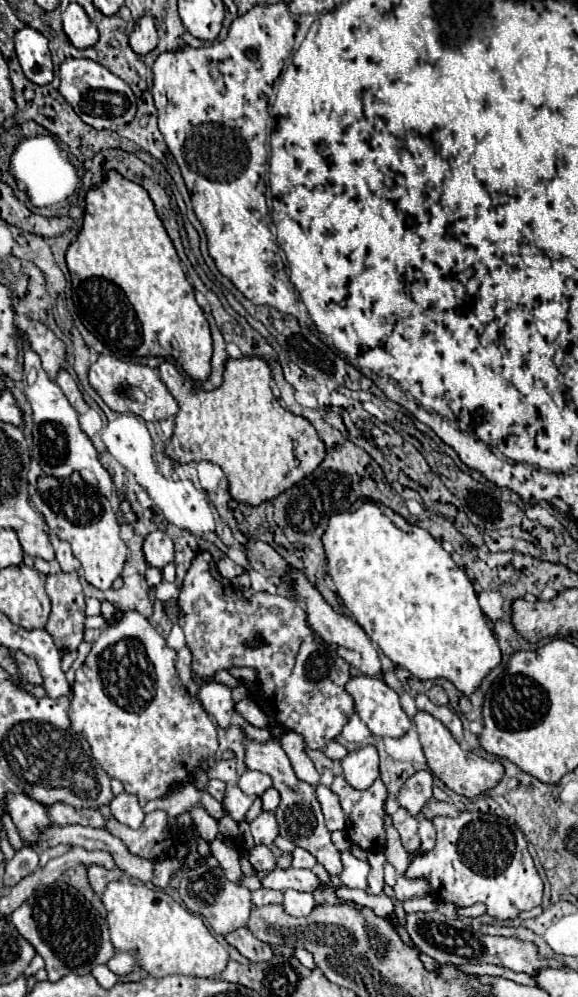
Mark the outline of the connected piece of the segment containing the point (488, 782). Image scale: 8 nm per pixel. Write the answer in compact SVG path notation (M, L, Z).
M418 711L414 715L414 723L418 727L420 743L422 743L430 771L454 793L464 795L464 797L476 797L476 795L482 795L488 789L492 789L502 779L504 767L500 761L488 761L488 759L482 759L474 753L464 753L460 749L460 745L454 741L452 733L438 719L434 719L430 713Z

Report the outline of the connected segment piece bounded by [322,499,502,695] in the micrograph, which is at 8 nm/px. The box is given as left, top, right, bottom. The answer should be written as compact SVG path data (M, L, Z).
M358 499L350 511L330 517L322 543L328 575L336 585L338 597L394 665L408 669L420 679L444 677L460 693L472 695L480 681L502 661L498 641L486 623L470 579L428 531L410 525L402 515L382 503Z

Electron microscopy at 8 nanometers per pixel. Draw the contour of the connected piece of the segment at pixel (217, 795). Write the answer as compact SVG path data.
M218 779L210 781L210 783L208 783L208 793L210 793L214 799L222 801L222 799L226 797L226 783L224 783L224 781L218 781Z

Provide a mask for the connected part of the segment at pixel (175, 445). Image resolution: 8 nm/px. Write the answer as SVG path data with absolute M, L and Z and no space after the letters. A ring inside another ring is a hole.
M262 357L228 359L222 385L212 391L204 391L194 381L184 379L168 361L162 361L158 371L180 407L174 435L166 445L168 457L178 463L210 461L220 465L228 477L230 495L236 501L250 505L270 501L322 463L324 443L308 420L284 409L272 395L270 367Z

